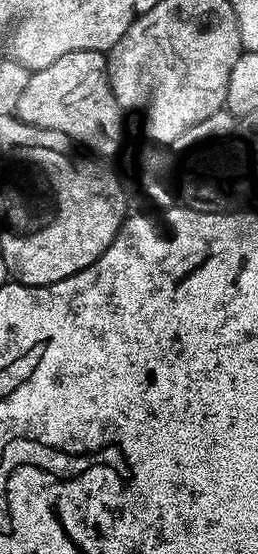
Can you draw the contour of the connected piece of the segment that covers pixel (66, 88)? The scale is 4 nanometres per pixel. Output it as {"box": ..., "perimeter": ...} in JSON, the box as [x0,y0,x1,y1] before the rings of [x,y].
{"box":[24,50,124,155],"perimeter":[[[101,50],[68,52],[68,56],[60,56],[56,64],[33,71],[24,93],[29,119],[77,138],[99,155],[116,153],[122,146],[124,110],[114,94],[110,71],[107,55]]]}

